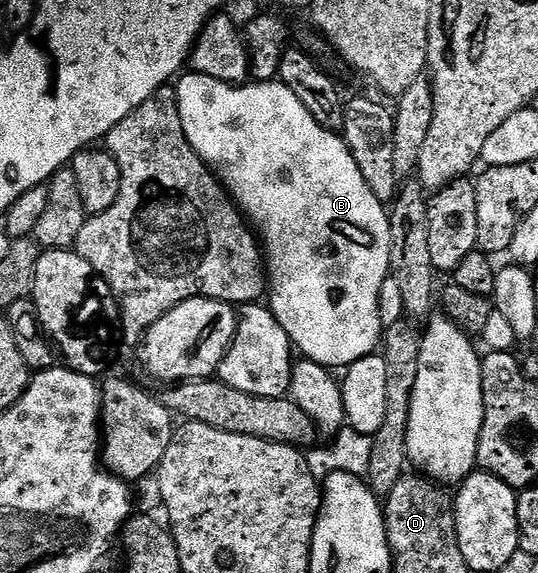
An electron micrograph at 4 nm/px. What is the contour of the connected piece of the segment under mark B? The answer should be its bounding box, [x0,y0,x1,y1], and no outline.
[175,71,391,367]

